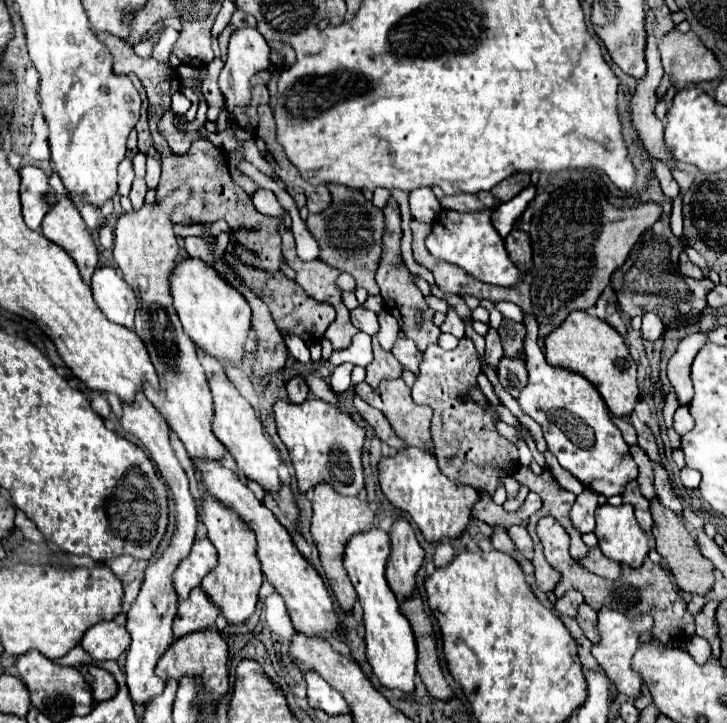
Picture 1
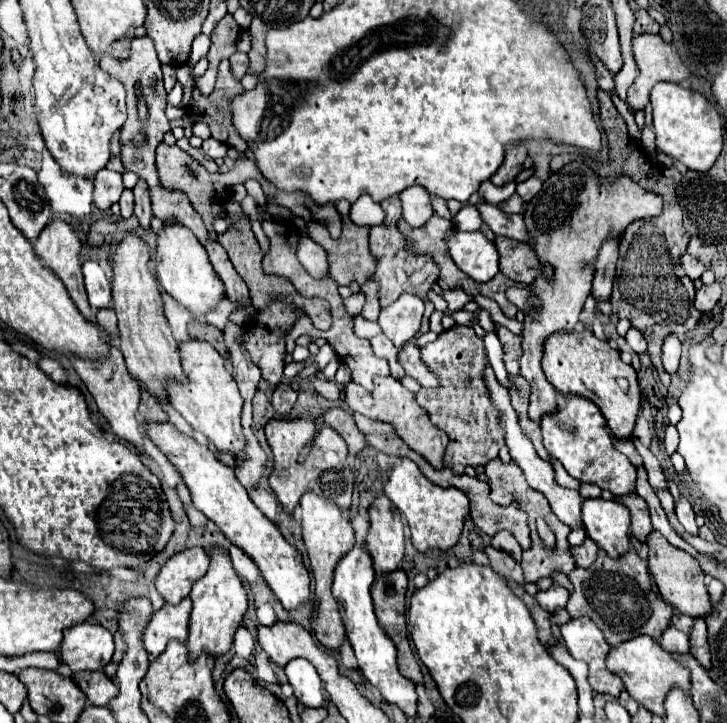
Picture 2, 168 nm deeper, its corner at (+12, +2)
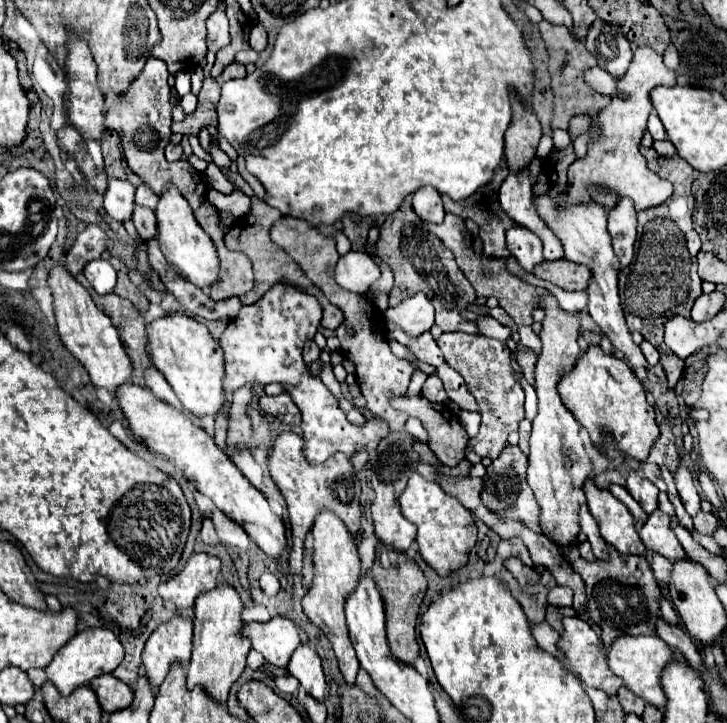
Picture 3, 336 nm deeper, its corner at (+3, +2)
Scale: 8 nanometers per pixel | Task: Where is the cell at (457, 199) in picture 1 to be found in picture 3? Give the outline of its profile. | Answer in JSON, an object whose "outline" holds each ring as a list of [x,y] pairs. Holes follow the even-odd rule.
{"outline":[[[515,224],[507,230],[507,248],[527,272],[531,272],[533,266],[543,260],[541,238],[525,226]]]}

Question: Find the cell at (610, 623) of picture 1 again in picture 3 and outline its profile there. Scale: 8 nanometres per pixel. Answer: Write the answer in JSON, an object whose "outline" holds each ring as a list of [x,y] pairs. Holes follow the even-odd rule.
{"outline":[[[573,616],[573,618],[563,618],[563,626],[565,632],[559,638],[561,650],[567,654],[567,660],[571,662],[575,674],[579,674],[579,678],[583,680],[583,684],[591,686],[591,688],[599,688],[605,690],[609,696],[617,696],[617,690],[623,686],[623,680],[617,678],[609,666],[607,666],[607,650],[599,638],[599,634],[581,618]]]}

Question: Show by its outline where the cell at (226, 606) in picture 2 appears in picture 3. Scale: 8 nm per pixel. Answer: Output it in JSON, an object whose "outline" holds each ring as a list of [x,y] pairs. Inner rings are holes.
{"outline":[[[223,582],[215,586],[213,590],[203,592],[195,600],[195,636],[193,636],[193,654],[191,664],[187,672],[187,686],[203,686],[209,696],[213,696],[217,702],[225,704],[229,688],[239,678],[239,674],[245,668],[245,656],[251,648],[251,640],[243,636],[243,602],[237,594],[237,590]]]}

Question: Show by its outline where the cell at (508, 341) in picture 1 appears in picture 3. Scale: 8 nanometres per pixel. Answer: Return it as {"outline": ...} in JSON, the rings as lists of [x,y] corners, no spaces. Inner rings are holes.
{"outline":[[[517,344],[515,360],[517,360],[517,364],[519,364],[521,370],[523,370],[523,378],[525,378],[529,384],[533,384],[533,364],[535,364],[535,360],[537,360],[537,354],[535,354],[533,350],[523,348],[521,344]]]}

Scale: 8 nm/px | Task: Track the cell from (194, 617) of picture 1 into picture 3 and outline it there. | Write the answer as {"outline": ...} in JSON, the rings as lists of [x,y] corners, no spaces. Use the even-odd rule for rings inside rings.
{"outline":[[[181,614],[159,624],[159,628],[149,636],[143,648],[143,666],[155,688],[159,688],[161,680],[167,676],[171,662],[189,660],[191,638],[193,622]]]}

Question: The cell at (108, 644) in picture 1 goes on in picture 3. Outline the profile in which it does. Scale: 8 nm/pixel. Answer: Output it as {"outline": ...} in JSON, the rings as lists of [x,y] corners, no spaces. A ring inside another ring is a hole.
{"outline":[[[85,628],[79,634],[75,634],[53,658],[53,662],[45,668],[47,680],[51,680],[57,690],[65,696],[71,692],[71,688],[77,688],[81,684],[87,684],[95,676],[113,672],[123,660],[123,646],[117,640],[117,636],[107,628]]]}

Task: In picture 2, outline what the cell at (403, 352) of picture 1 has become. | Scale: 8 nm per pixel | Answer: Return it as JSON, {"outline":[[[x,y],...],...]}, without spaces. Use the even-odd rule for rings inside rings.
{"outline":[[[408,342],[404,346],[404,350],[400,350],[398,362],[406,370],[406,374],[412,376],[414,380],[418,380],[422,386],[434,388],[438,384],[436,374],[430,372],[430,368],[424,364],[424,360],[420,360],[420,350],[414,346],[414,342]]]}

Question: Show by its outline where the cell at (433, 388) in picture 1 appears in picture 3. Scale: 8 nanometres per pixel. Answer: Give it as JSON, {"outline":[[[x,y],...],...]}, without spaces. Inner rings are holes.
{"outline":[[[465,332],[441,334],[441,338],[437,340],[437,346],[441,348],[445,362],[453,370],[461,372],[469,392],[475,396],[479,406],[481,428],[479,428],[479,434],[467,442],[467,448],[479,454],[481,458],[489,456],[491,460],[495,460],[503,452],[507,444],[507,436],[517,430],[519,420],[525,416],[525,410],[523,410],[525,394],[517,384],[519,380],[511,366],[513,352],[507,348],[507,344],[499,340],[487,338],[483,334],[465,334]]]}

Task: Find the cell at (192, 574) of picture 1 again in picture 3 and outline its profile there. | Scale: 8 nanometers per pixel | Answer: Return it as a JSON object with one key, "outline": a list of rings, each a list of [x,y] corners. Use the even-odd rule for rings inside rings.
{"outline":[[[193,552],[185,562],[183,570],[159,584],[159,594],[171,600],[177,608],[191,608],[201,592],[217,586],[221,560],[211,554]]]}

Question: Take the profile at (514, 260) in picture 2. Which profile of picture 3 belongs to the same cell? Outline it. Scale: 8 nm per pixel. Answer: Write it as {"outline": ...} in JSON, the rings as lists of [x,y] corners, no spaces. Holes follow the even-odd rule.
{"outline":[[[567,258],[551,260],[551,262],[543,260],[533,268],[533,274],[563,290],[583,290],[589,280],[589,268],[575,264]]]}

